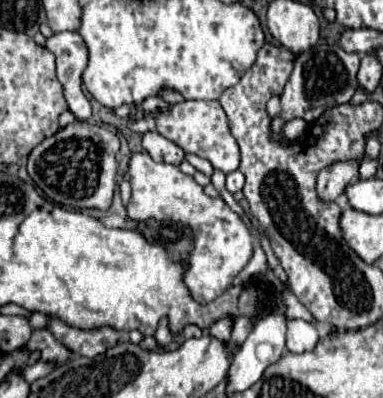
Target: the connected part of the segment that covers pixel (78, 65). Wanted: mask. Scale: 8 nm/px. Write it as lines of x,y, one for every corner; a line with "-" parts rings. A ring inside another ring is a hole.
57,33
51,35
45,47
57,57
57,77
65,87
69,109
77,119
91,119
91,103
81,91
81,75
87,67
87,45
79,33

